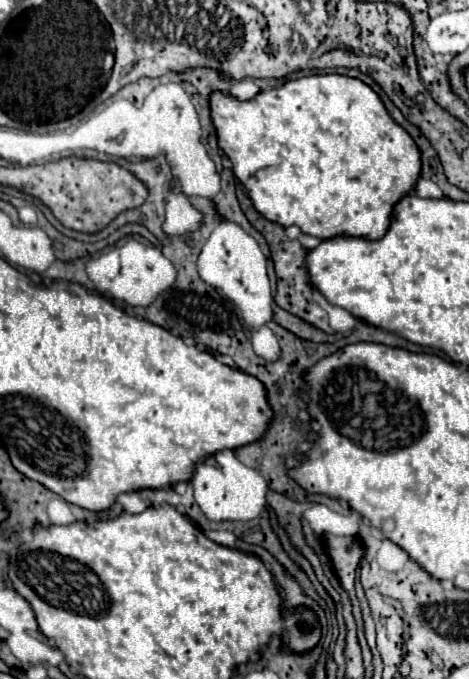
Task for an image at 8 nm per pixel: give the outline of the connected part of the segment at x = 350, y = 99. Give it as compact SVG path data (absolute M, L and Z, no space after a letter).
M316 74L316 76L304 76L298 80L288 80L278 88L270 88L270 90L260 90L254 98L250 100L238 100L230 94L224 92L210 92L210 118L212 124L216 128L216 136L218 136L218 148L224 152L224 156L232 162L232 172L234 176L240 180L242 188L248 192L254 208L270 222L276 222L280 226L292 226L296 224L302 232L316 236L320 240L326 238L334 238L334 236L362 236L362 238L370 238L376 240L380 236L384 236L388 232L390 226L390 210L392 206L408 192L412 192L418 176L420 176L420 150L414 144L414 140L410 138L410 134L398 126L386 112L382 100L378 98L378 94L364 84L358 78L350 78L350 76L340 76L340 74Z

